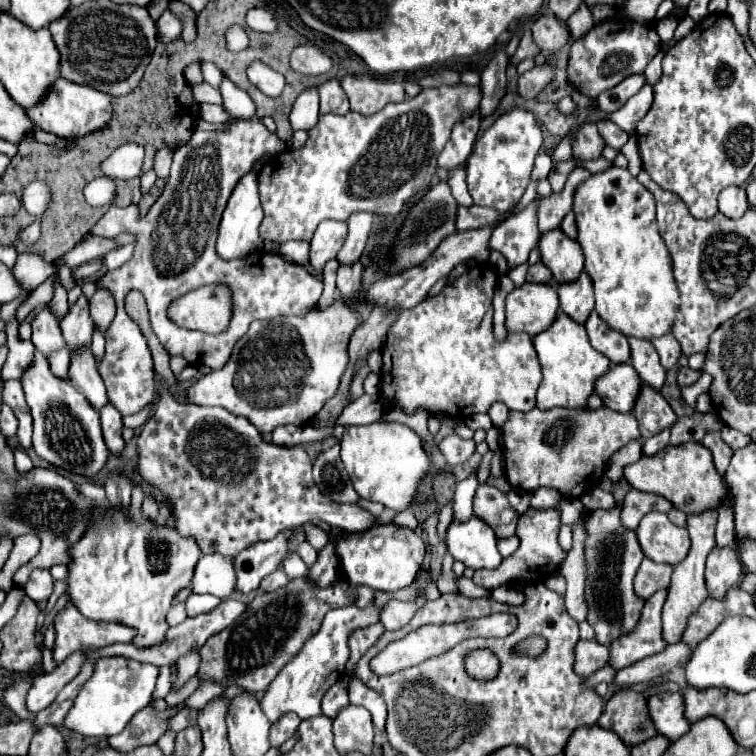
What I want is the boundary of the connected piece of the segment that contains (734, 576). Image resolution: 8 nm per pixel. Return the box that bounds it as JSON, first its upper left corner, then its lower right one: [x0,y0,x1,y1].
[706,547,742,599]

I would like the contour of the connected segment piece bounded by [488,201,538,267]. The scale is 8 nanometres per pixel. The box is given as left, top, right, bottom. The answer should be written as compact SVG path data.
M536 201L530 203L522 213L506 217L492 231L488 247L499 251L510 261L510 267L528 261L528 253L536 247L538 227L536 227Z

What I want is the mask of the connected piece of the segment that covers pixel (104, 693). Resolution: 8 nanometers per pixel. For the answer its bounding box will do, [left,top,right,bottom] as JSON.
[64,657,158,737]

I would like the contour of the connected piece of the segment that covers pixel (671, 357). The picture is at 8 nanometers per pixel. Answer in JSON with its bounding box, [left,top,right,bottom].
[652,333,682,369]

